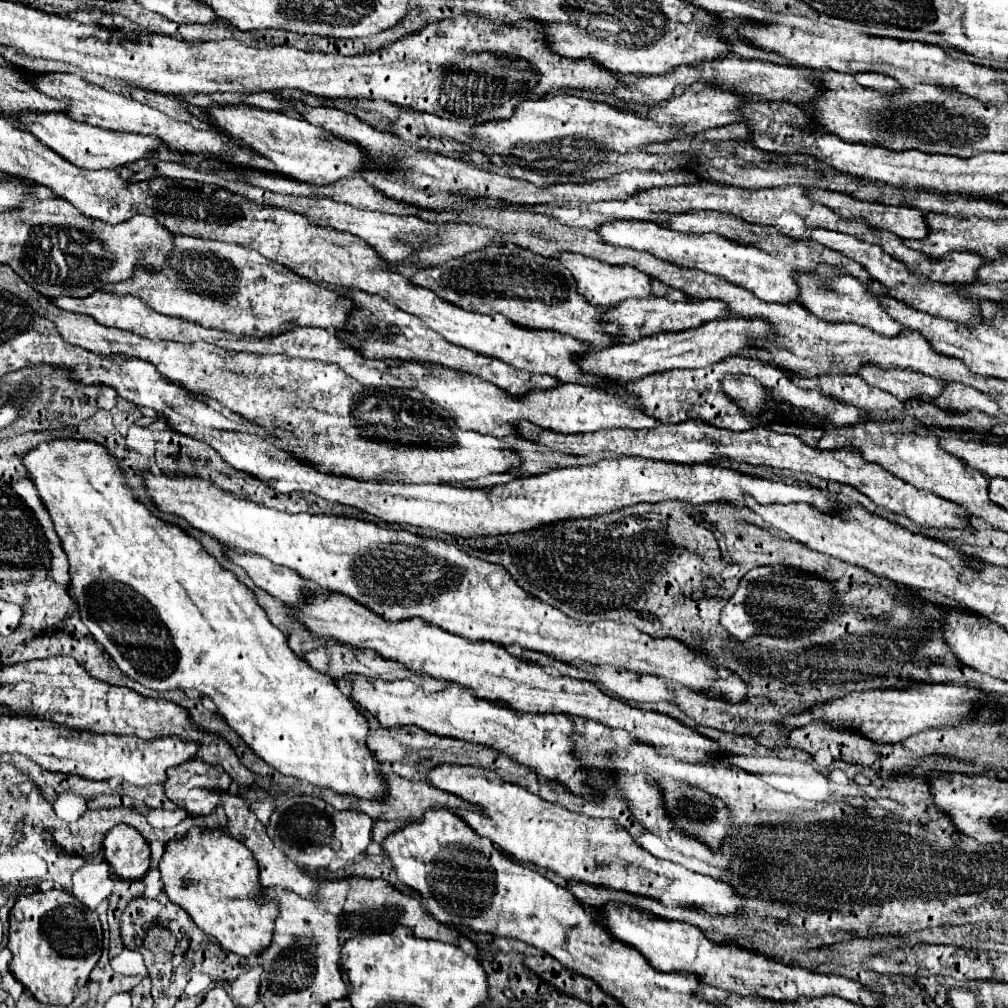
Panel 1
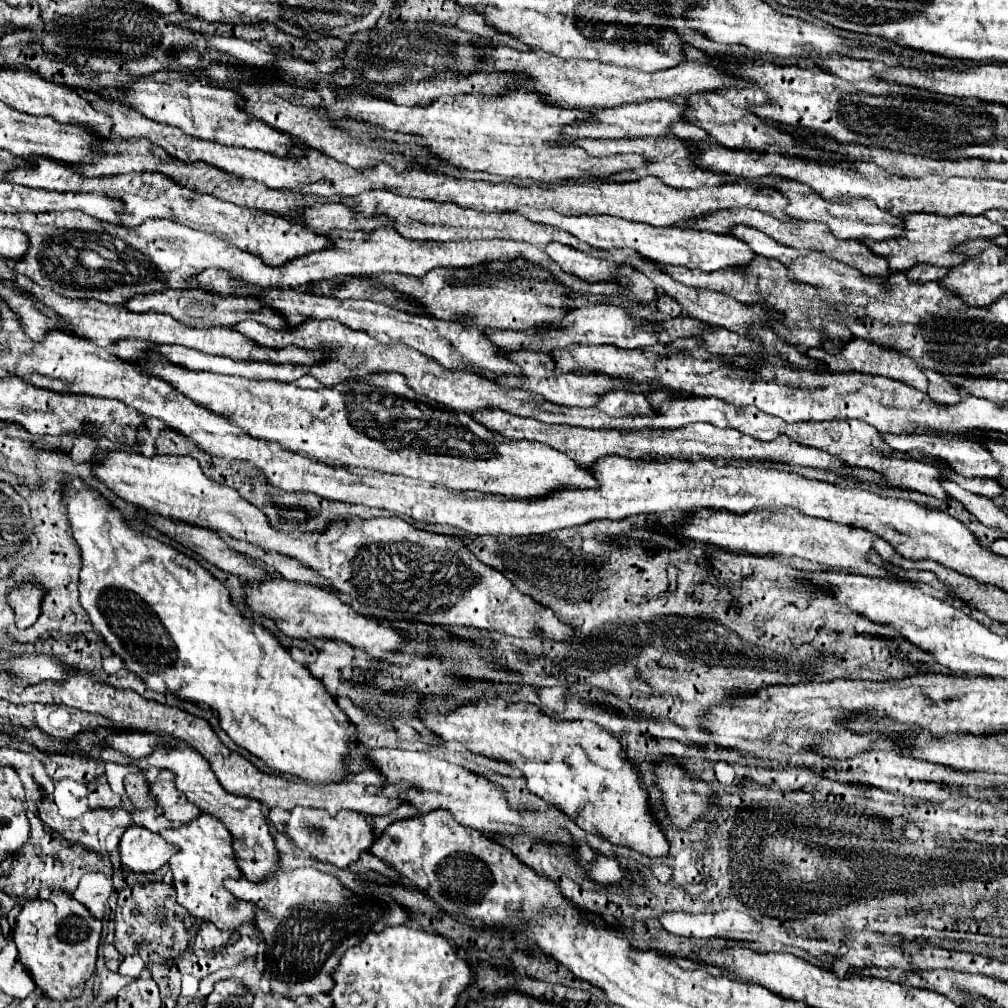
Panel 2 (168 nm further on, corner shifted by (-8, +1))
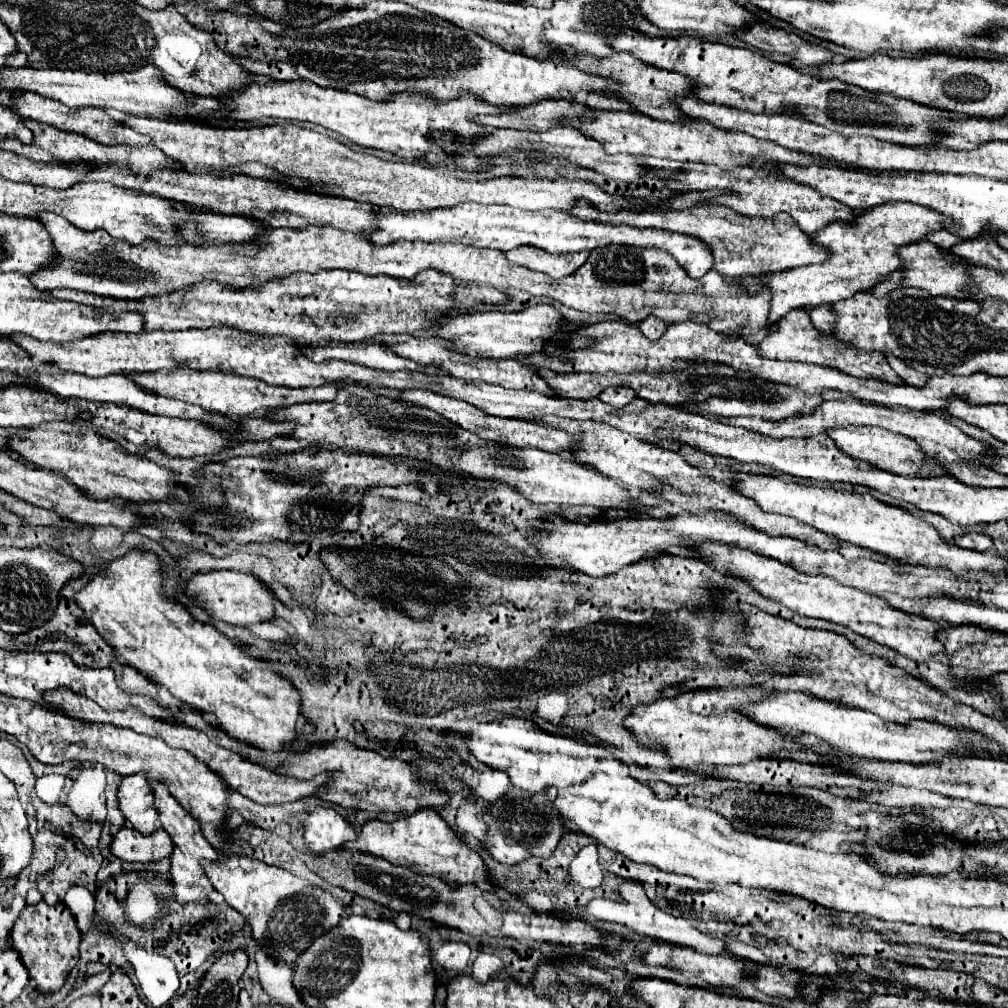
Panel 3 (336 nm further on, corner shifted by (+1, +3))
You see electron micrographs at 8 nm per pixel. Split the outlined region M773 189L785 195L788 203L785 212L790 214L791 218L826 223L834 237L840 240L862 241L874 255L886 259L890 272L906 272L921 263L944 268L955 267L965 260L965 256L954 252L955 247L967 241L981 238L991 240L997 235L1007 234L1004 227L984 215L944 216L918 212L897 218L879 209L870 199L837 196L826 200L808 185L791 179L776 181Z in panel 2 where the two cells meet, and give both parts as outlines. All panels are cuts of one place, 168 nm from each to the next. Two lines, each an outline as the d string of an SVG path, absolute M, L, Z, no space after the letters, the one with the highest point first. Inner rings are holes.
M791 179L776 181L773 189L785 195L788 203L785 212L790 214L791 218L826 223L834 237L840 240L882 241L900 237L903 233L901 218L879 209L876 203L870 199L837 196L826 200L808 185L795 180L791 181Z
M918 212L901 217L901 222L903 222L903 233L900 237L882 241L863 241L874 255L886 259L890 272L906 272L921 263L944 268L955 267L965 260L965 256L954 252L955 247L967 241L981 238L991 240L997 235L1007 234L1004 227L992 222L984 215L944 216L937 213Z

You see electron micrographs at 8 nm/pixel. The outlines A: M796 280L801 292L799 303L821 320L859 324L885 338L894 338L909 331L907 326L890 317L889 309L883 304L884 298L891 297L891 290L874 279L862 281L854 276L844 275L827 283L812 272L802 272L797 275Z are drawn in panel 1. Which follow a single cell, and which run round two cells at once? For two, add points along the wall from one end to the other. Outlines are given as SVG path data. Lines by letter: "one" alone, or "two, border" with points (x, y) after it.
A: one

